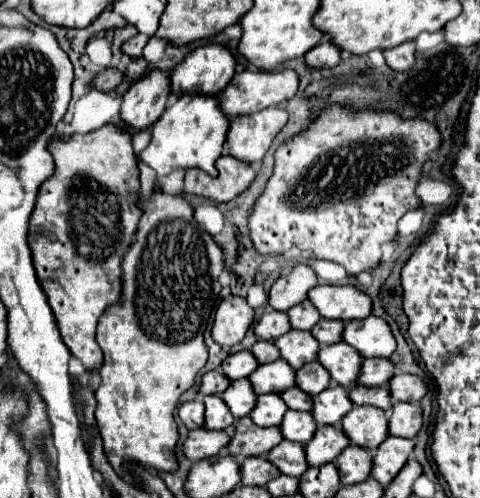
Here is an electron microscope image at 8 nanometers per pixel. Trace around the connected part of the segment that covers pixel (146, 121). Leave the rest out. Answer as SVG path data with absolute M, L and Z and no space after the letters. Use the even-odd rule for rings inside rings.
M151 70L141 80L137 80L123 98L121 120L125 124L143 130L155 124L165 110L171 96L171 76L163 70Z

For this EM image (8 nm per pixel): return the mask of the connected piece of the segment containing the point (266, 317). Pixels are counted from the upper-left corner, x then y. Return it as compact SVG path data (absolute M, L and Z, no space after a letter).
M267 310L253 328L257 338L269 340L269 342L277 340L279 336L283 336L289 330L291 330L291 326L287 324L287 316L281 312L275 312L275 310Z

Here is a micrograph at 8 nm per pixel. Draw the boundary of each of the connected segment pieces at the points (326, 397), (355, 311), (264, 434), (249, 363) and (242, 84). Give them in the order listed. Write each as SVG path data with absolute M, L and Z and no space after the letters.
M331 386L323 390L321 394L313 396L313 420L323 426L323 424L333 424L337 426L339 420L353 408L351 400L347 400L347 390L343 386Z
M315 286L309 290L307 298L319 310L321 318L347 322L347 320L363 318L363 316L371 314L371 298L353 286Z
M245 416L245 418L241 418L237 422L227 450L235 458L265 456L281 440L283 440L283 436L279 436L279 428L277 426L261 428L261 426L255 426L249 416Z
M243 350L237 354L229 354L227 360L221 364L221 372L231 380L239 380L239 378L247 378L259 364L255 364L255 358L251 356L251 352Z
M245 70L233 76L233 80L227 84L227 88L219 94L219 100L223 104L223 110L227 110L227 116L243 116L253 114L269 106L277 106L289 98L295 96L299 86L299 76L295 70L281 70L281 72L265 72L265 70Z

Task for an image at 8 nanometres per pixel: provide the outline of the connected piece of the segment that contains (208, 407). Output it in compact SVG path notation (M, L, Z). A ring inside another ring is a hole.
M205 396L203 404L205 404L205 424L203 424L205 430L225 430L233 426L235 418L231 416L231 412L227 412L219 396Z

